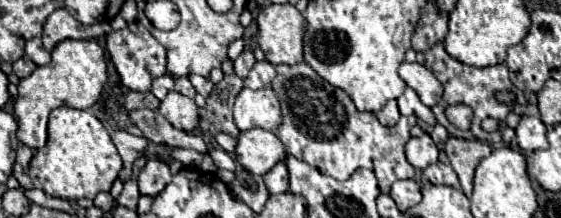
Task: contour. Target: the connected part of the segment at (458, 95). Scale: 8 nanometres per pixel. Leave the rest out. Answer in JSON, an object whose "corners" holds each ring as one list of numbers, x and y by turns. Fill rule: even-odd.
{"corners":[[436,43,434,47,430,47,430,49,424,53,424,57,426,57,426,67,428,67,428,69,434,73,434,77,444,85,442,105,446,107,446,105,464,103,464,105,470,105,472,111,474,111,472,125,470,125,468,131,460,131,460,129,452,127,452,125,446,121,444,115,436,113,436,121,438,121,440,125,444,125,452,137,478,139,478,141,486,141,486,143,496,143,496,141,502,139,502,131,506,129,504,119,506,119,506,115,512,111,512,105,500,103,500,101,496,99,496,93,500,93,500,91,510,91,510,93,516,95,516,101,518,101,520,105,526,105,526,103,528,103,526,93,518,91,518,89,512,85,512,81,508,79,508,67,506,67,504,63,502,63,502,65,492,65,492,67,470,67,470,65,464,65,464,63,460,63,458,59,450,57,450,55,446,53,446,49,444,49,442,43],[484,117,494,117,494,119,500,121,500,127,498,127,496,133,486,133,486,131,482,131,480,121,482,121]]}

